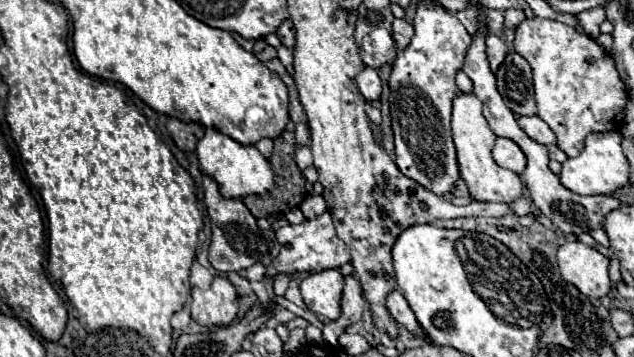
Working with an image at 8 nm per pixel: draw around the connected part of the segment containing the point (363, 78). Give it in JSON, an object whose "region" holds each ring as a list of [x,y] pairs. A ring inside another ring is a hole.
{"region":[[[365,67],[361,73],[357,73],[355,81],[357,81],[357,87],[359,87],[361,95],[363,95],[367,101],[379,99],[379,95],[381,95],[381,79],[379,79],[379,75],[377,75],[375,69]]]}

